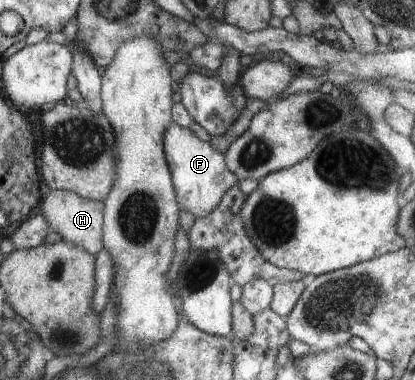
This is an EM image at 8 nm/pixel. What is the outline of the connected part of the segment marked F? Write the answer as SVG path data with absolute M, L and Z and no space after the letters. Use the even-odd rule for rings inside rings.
M173 122L166 129L163 138L163 151L172 175L179 210L190 212L195 220L208 216L210 211L218 206L226 192L239 182L239 178L228 168L225 154L212 147L208 141L202 141L196 137L188 127L181 127Z

